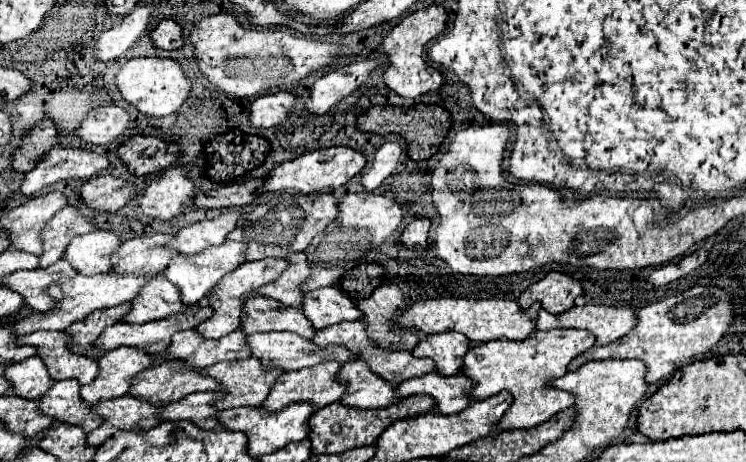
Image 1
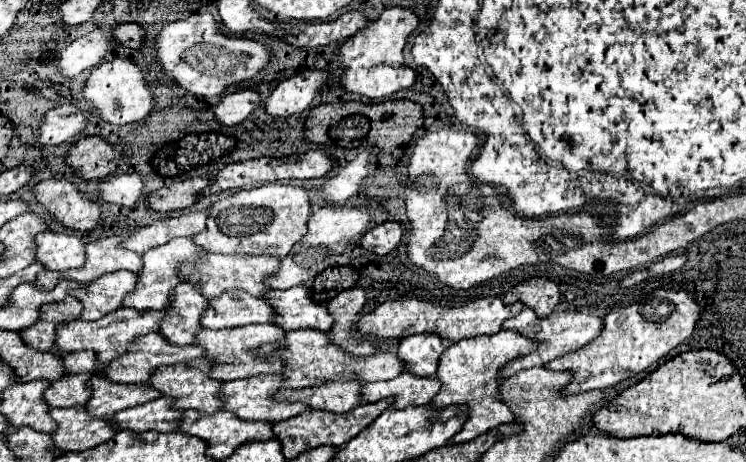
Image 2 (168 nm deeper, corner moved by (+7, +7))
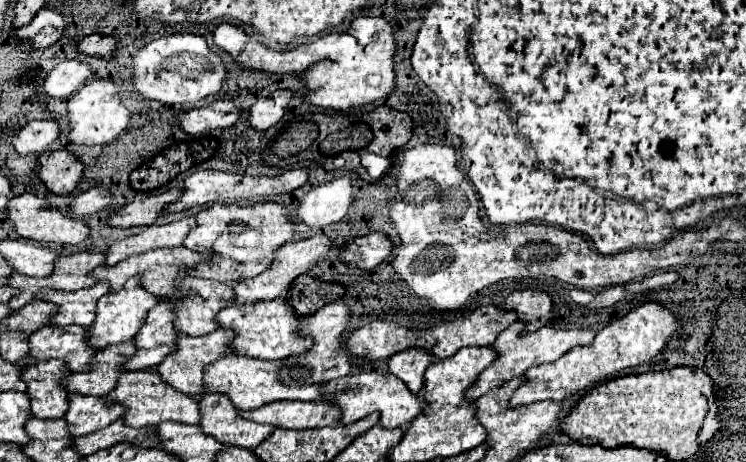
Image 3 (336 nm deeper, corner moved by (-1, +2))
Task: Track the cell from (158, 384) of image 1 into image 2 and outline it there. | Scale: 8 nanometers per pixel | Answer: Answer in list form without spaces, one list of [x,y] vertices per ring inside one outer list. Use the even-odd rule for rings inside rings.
[[[96,375],[90,381],[92,397],[86,403],[86,409],[92,417],[114,415],[122,409],[136,407],[140,403],[160,397],[160,391],[146,383],[114,383],[102,375]]]

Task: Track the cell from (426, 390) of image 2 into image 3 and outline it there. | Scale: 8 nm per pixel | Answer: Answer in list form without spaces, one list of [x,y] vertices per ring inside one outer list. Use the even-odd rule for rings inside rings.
[[[362,372],[362,374],[352,374],[352,376],[338,378],[338,380],[330,380],[322,388],[322,400],[340,408],[342,424],[352,424],[372,412],[378,412],[380,414],[378,424],[388,430],[404,428],[412,418],[416,418],[426,408],[426,402],[420,396],[412,394],[406,388],[406,384],[400,382],[400,378],[392,374],[378,374],[378,372]]]

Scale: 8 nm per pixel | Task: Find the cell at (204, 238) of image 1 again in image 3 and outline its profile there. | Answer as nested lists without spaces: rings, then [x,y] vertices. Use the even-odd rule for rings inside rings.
[[[182,218],[174,220],[170,224],[152,224],[140,230],[138,234],[128,236],[126,240],[114,242],[108,246],[106,254],[106,266],[114,266],[124,258],[130,258],[134,254],[142,254],[150,248],[164,248],[164,246],[180,246],[182,238],[186,238],[188,230],[194,228],[194,218]]]

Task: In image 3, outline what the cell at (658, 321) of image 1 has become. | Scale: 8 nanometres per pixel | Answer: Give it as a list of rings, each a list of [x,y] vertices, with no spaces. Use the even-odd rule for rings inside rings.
[[[648,302],[628,312],[626,316],[614,320],[612,324],[604,326],[600,332],[596,332],[596,338],[592,344],[568,350],[556,362],[528,368],[522,376],[524,384],[512,394],[508,406],[516,408],[516,406],[542,402],[542,400],[560,402],[572,394],[586,392],[588,388],[604,382],[610,374],[618,374],[630,366],[650,362],[674,336],[676,328],[678,328],[678,318],[668,308],[664,308],[662,304]]]

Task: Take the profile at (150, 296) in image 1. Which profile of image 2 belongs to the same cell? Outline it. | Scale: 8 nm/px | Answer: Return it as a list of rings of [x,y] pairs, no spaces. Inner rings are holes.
[[[118,271],[90,283],[90,293],[74,293],[74,297],[78,297],[86,305],[86,309],[82,311],[82,319],[96,321],[98,317],[118,311],[126,295],[136,289],[138,279],[138,273]]]

